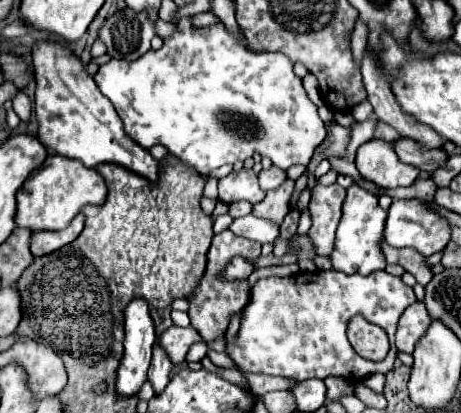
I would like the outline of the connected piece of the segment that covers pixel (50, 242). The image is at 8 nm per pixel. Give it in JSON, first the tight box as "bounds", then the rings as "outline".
{"bounds":[31,213,85,257],"outline":[[[79,213],[67,229],[61,229],[61,231],[35,231],[31,235],[31,253],[35,257],[41,257],[41,255],[47,255],[47,253],[53,253],[53,251],[65,247],[81,235],[83,227],[85,227],[85,217],[83,217],[83,213]]]}

